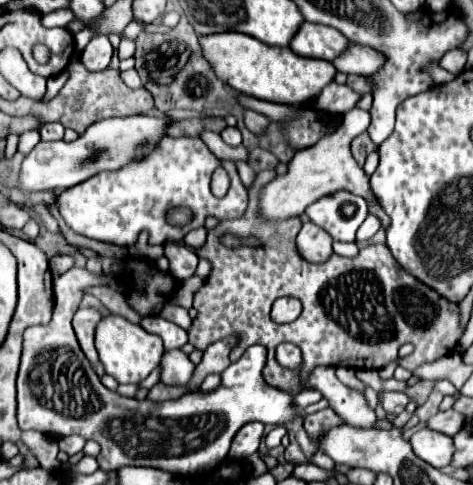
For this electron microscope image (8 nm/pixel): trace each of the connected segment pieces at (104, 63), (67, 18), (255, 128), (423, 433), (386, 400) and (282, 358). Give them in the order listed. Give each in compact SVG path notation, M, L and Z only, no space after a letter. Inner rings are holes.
M96 37L86 45L86 49L82 53L82 61L90 71L102 71L110 65L112 53L114 53L114 49L112 49L110 41L104 37Z
M58 9L42 17L44 27L68 27L72 21L80 21L76 15L72 15L72 9Z
M244 109L244 125L246 125L252 133L264 131L264 129L268 127L268 123L270 123L270 119L268 119L266 115L260 115L260 113L252 111L252 109Z
M424 427L410 437L410 445L420 459L424 459L436 469L442 469L452 461L454 443L452 443L452 437L448 435L442 435Z
M384 391L380 395L380 405L384 407L386 413L392 413L392 415L398 415L404 411L408 403L408 395L406 393L396 393L396 391Z
M282 345L280 349L276 349L276 359L278 363L282 363L284 367L290 365L290 367L296 367L300 363L300 349L296 345Z

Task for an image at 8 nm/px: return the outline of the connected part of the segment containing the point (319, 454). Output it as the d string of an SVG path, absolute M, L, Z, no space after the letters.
M320 449L315 452L309 462L325 469L333 469L333 467L335 467L334 461L332 461L323 451L320 451Z

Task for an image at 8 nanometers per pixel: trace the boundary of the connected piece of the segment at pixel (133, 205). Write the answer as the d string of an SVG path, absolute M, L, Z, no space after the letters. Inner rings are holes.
M164 137L156 145L152 155L148 155L140 163L130 163L128 167L122 167L120 171L104 171L104 173L94 175L92 179L88 179L84 183L78 183L72 189L66 189L64 193L58 195L56 209L58 209L60 217L64 219L64 223L74 233L90 237L90 239L114 243L114 245L120 245L120 247L130 247L130 245L136 245L138 235L142 231L146 231L148 233L148 243L152 243L152 245L162 245L162 243L168 243L168 241L180 243L190 229L202 227L204 219L208 215L214 215L216 219L234 219L234 217L240 217L246 209L248 193L246 193L246 187L242 185L242 181L238 177L238 171L236 171L236 165L232 161L226 161L226 171L230 175L230 189L228 189L226 197L216 199L212 195L210 179L212 179L212 173L218 165L220 165L220 159L210 153L210 149L206 147L206 143L202 139L196 139L196 137ZM170 207L188 207L188 209L192 209L194 211L192 221L184 227L168 225L164 215Z

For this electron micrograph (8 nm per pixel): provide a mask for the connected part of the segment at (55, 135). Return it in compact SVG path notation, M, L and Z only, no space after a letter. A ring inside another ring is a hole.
M44 123L40 127L40 137L42 141L56 141L64 137L64 125L60 123Z

